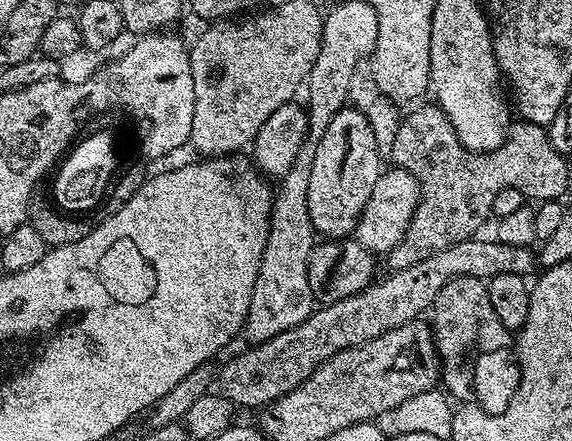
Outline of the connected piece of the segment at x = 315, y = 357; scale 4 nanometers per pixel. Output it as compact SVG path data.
M480 236L467 238L465 242L459 242L450 248L442 248L442 252L434 252L434 256L426 256L426 260L418 260L418 264L410 264L410 268L393 270L387 275L389 278L382 279L383 277L381 277L379 280L373 281L372 285L354 296L346 296L337 302L329 302L313 309L308 318L288 331L279 332L273 339L249 345L245 354L234 355L224 367L216 370L215 393L230 400L238 408L244 408L244 406L271 407L272 403L277 402L282 396L286 396L286 392L301 386L323 362L330 360L338 352L366 344L370 340L382 336L382 332L390 332L407 322L416 322L419 314L426 313L425 315L427 315L435 307L438 292L443 286L450 284L450 280L455 278L487 280L503 274L521 274L526 278L535 268L538 268L538 258L531 247L502 244L495 240L483 242L482 238Z

